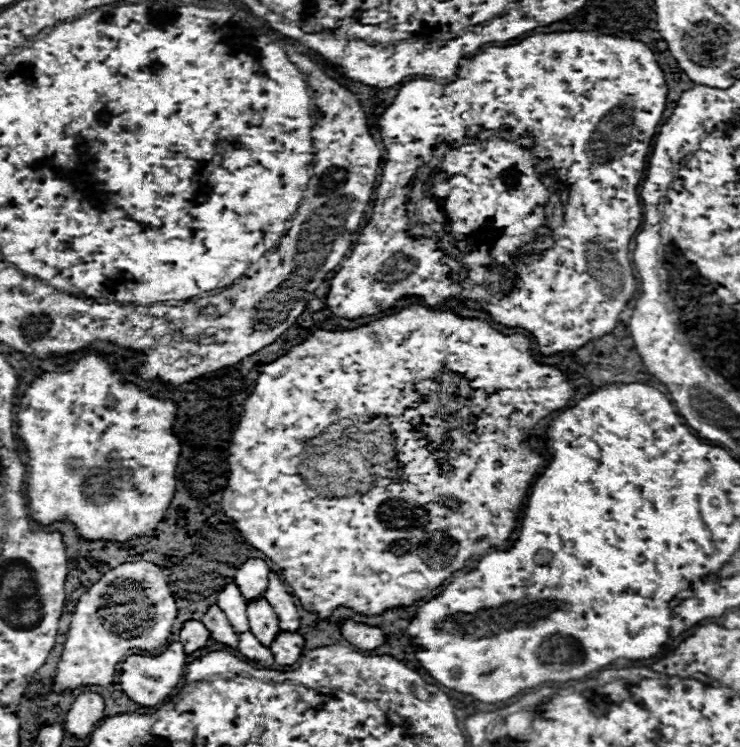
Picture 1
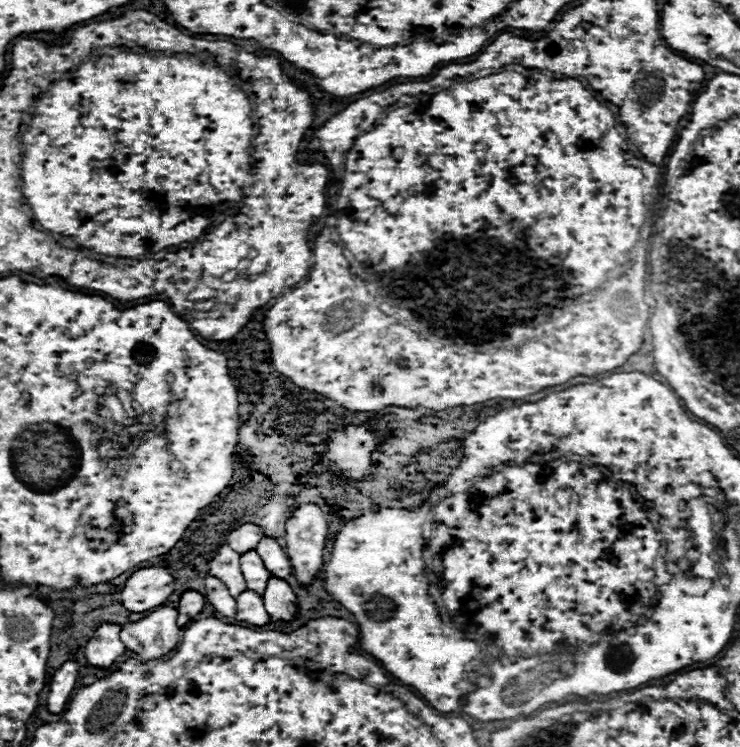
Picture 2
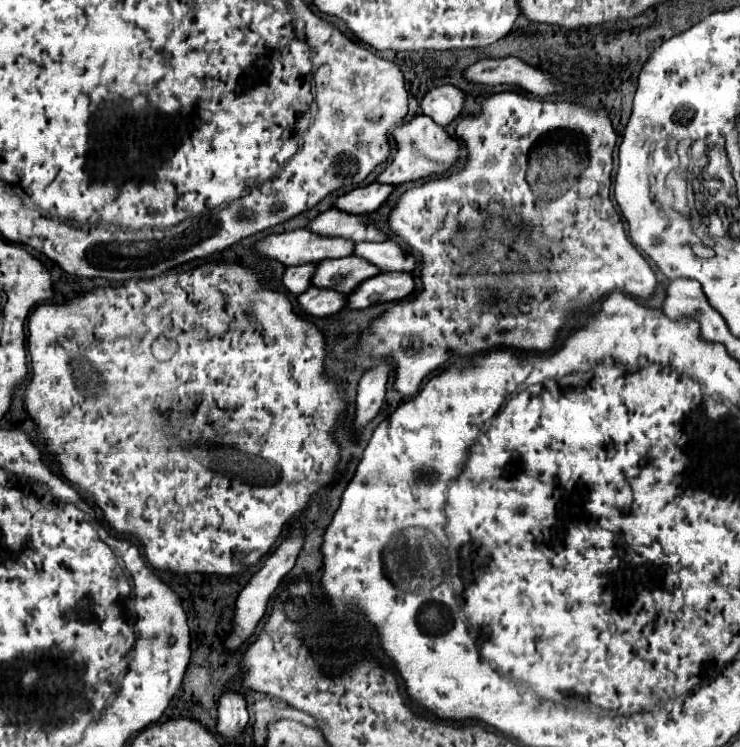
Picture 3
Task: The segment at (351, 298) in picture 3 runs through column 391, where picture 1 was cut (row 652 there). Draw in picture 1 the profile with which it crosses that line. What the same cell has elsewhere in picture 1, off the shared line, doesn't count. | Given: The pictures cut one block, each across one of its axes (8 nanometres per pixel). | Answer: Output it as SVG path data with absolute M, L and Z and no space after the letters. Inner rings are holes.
M280 632L276 640L270 644L276 664L282 666L296 664L296 660L302 656L302 648L304 648L304 638L300 634L290 634L290 632Z

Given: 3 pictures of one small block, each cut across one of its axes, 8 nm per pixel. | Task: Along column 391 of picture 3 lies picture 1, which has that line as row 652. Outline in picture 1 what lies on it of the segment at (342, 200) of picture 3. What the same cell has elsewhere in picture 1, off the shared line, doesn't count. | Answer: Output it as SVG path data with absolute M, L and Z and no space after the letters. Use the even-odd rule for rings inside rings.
M198 620L186 622L184 628L182 628L180 634L178 634L178 640L182 642L186 654L192 654L192 652L204 648L206 642L208 642L208 638L210 638L210 632L208 632L208 630L204 628L204 624L198 622Z

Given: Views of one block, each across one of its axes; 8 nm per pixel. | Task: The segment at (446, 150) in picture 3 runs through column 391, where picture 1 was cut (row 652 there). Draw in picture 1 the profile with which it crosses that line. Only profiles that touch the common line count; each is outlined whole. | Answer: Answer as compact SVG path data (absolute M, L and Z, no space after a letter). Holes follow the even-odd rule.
M172 642L160 656L154 656L154 658L152 656L136 656L136 654L128 656L126 662L122 664L120 686L132 702L136 702L138 706L152 708L172 694L172 690L180 684L180 680L184 676L184 668L186 668L186 652L180 642Z

